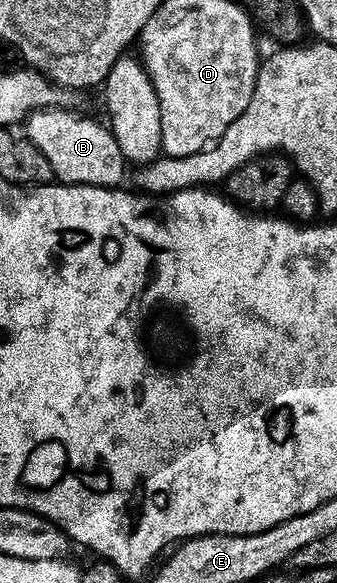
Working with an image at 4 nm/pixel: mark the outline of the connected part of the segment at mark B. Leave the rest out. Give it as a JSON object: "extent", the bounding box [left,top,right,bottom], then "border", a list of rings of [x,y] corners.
{"extent":[24,109,127,189],"border":[[[70,109],[35,111],[24,124],[24,134],[51,161],[56,182],[71,187],[108,187],[117,189],[126,182],[127,164],[119,141],[104,122],[96,123],[85,115],[76,115]]]}

